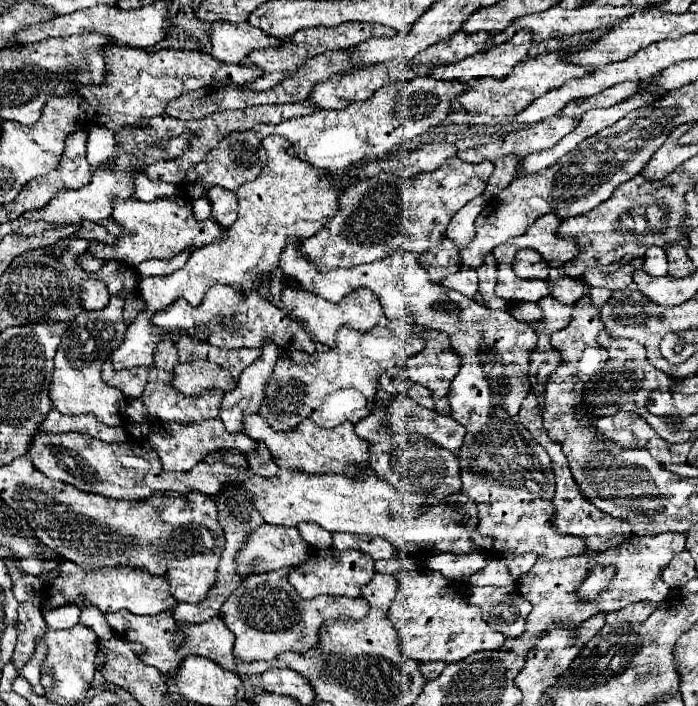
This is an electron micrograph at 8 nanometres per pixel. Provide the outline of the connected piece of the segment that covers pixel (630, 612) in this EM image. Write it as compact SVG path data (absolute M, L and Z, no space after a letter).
M633 604L633 606L627 606L627 608L623 608L623 610L619 610L619 612L611 612L611 614L607 614L607 624L613 624L613 622L643 622L643 620L647 620L649 616L651 616L651 612L655 610L655 606L653 604Z

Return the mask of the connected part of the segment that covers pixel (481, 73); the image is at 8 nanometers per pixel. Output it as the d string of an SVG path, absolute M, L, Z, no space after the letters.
M517 32L509 42L503 42L485 54L471 56L471 80L503 80L503 76L511 74L511 68L517 62L527 58L531 46L535 46L535 40L531 40L531 32Z

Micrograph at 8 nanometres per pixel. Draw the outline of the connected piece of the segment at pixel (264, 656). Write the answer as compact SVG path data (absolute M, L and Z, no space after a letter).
M279 568L267 574L253 574L243 578L239 588L227 598L221 608L221 620L225 626L235 634L235 656L241 660L273 660L281 652L307 652L317 644L319 628L329 622L337 620L339 616L349 616L361 620L369 612L369 604L363 598L339 598L339 596L317 596L313 600L303 600L295 588L287 582L287 574L291 568Z

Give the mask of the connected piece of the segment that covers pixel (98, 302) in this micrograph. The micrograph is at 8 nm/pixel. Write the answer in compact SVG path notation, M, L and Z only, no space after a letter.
M95 278L83 280L79 288L81 288L79 304L81 304L81 308L87 308L87 310L101 310L111 298L111 294L107 292L107 286Z

